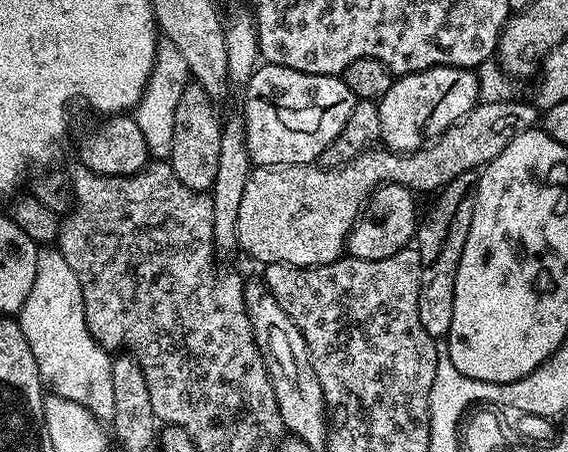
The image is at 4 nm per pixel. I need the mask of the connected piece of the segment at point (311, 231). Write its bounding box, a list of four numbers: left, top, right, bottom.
[237,98,541,268]

